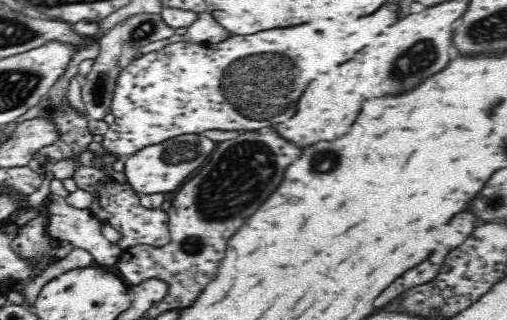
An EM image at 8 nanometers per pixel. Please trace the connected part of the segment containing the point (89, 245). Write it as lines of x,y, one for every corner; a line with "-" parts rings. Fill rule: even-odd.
49,193
43,202
46,210
46,223
48,234
59,242
65,240
73,245
73,249
82,248
91,254
97,265
115,264
123,254
123,248
117,243
111,242
103,235
103,221
99,220
90,210
76,210
67,204
65,197
59,194

